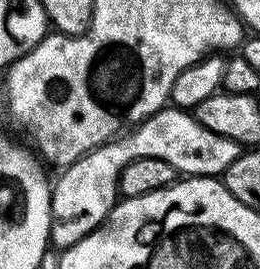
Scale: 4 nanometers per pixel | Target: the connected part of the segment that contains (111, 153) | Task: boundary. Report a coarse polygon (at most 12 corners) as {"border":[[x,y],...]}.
{"border":[[167,107],[59,172],[50,245],[99,229],[136,159],[218,177],[243,146]]}

